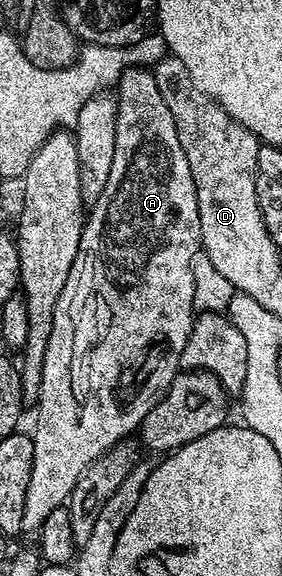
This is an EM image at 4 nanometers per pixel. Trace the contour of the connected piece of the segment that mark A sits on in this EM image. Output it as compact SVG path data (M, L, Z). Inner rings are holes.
M133 66L131 69L121 73L121 79L118 80L115 87L115 97L117 100L115 160L111 160L111 176L107 180L107 188L103 188L99 200L92 203L91 209L84 219L81 227L81 239L79 240L79 252L75 256L75 264L71 264L71 272L67 272L67 284L63 284L63 292L59 292L59 304L55 304L55 316L51 320L51 338L47 340L47 356L43 360L41 391L35 403L35 409L37 409L37 427L31 430L31 437L35 444L35 456L31 464L31 484L27 484L27 501L23 504L23 531L25 532L31 532L31 530L33 530L33 532L40 531L43 520L47 520L48 514L55 512L55 508L59 508L68 503L75 484L81 479L86 468L95 460L99 460L99 456L103 456L112 446L116 446L118 442L128 439L130 437L129 433L131 433L132 430L134 433L134 431L140 427L141 421L147 416L147 412L151 412L151 408L155 408L155 404L159 404L164 400L166 392L169 391L171 384L177 379L177 375L182 369L181 357L183 356L183 348L187 344L187 336L191 336L191 328L193 327L193 319L195 317L195 307L193 304L195 280L191 276L191 260L195 260L195 256L201 250L201 225L199 224L199 204L197 203L197 193L195 192L195 180L191 176L191 168L187 164L187 156L179 144L179 132L175 132L175 120L167 108L167 103L163 101L163 92L159 92L159 88L155 84L155 76L153 75L152 69L143 66Z

